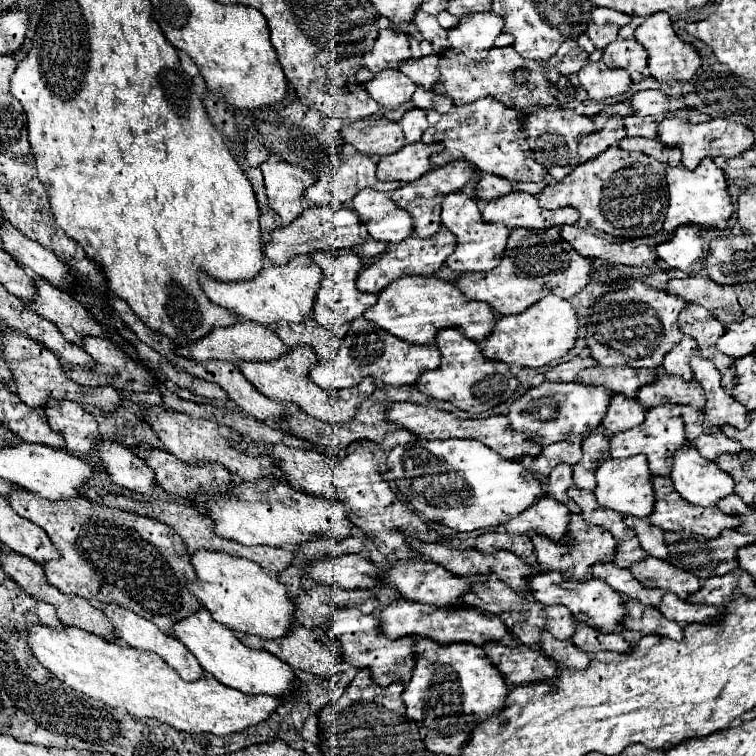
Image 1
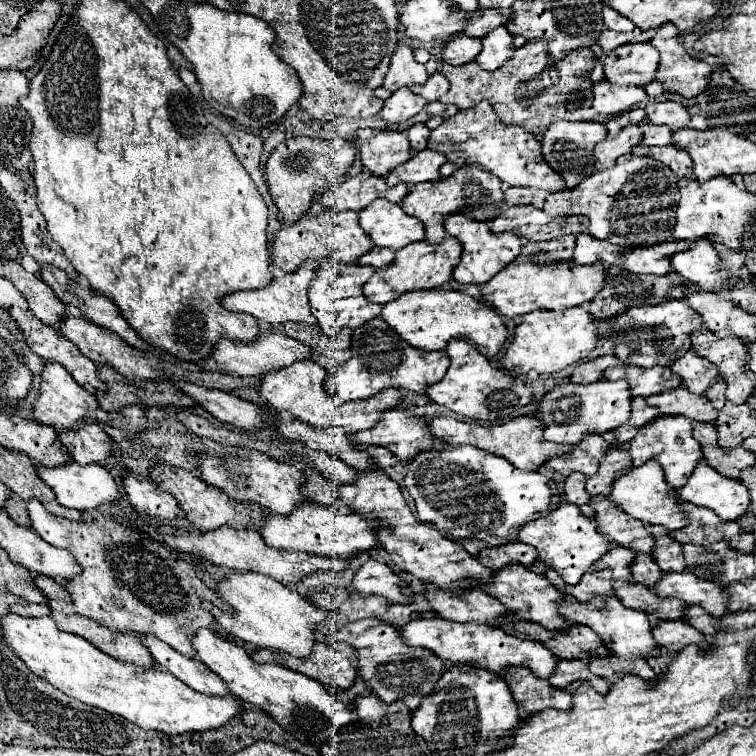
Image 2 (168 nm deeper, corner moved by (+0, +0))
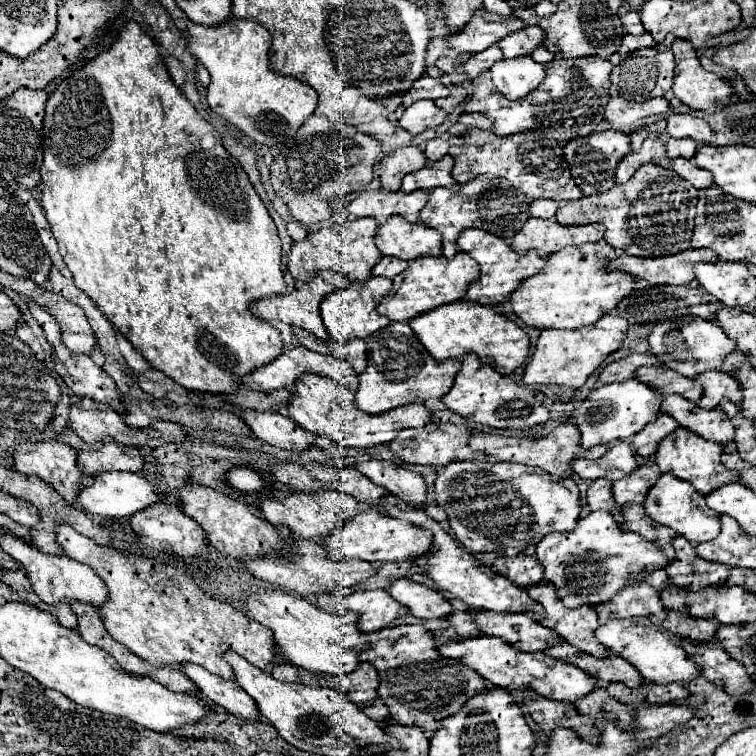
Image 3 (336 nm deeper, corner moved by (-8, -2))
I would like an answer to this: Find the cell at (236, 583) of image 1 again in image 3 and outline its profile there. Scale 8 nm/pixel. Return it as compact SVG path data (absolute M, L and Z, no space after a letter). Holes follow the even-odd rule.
M263 589L247 597L247 615L273 631L275 647L297 667L313 673L349 675L357 663L357 653L369 645L357 627L357 613L325 613L313 607L305 597L291 595L283 589Z

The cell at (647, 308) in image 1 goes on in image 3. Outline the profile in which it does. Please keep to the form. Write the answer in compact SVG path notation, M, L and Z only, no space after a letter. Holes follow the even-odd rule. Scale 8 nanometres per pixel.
M691 317L691 319L681 319L681 321L667 319L667 321L657 321L651 327L653 327L651 335L647 337L651 355L659 357L659 361L665 367L685 377L693 377L709 369L719 369L723 357L737 349L737 345L723 333L723 329L715 321L705 321L701 317Z

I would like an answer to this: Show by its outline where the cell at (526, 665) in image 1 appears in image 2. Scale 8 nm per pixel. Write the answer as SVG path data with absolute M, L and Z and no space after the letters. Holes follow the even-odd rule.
M509 667L503 673L503 681L509 685L513 699L529 713L541 713L545 709L571 709L573 697L549 685L545 679L537 679L527 667Z

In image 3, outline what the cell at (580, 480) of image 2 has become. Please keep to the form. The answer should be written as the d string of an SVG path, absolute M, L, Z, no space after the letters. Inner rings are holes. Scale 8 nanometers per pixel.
M595 479L589 483L587 487L587 505L591 511L599 511L605 509L609 511L617 523L621 523L621 507L613 503L613 495L611 495L611 481L605 479Z

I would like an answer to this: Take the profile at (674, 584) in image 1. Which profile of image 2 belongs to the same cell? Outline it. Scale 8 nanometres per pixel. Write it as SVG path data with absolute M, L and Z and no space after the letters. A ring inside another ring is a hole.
M665 573L655 585L659 597L683 599L689 605L703 607L713 617L723 617L725 609L725 587L705 581L693 573Z

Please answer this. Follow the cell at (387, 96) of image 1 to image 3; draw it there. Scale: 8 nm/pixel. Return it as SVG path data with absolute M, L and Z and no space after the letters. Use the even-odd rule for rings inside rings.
M419 99L405 109L403 117L399 119L399 125L403 129L407 129L409 133L421 133L427 127L435 127L435 125L443 123L445 117L447 117L447 113L443 109L439 109L433 101Z

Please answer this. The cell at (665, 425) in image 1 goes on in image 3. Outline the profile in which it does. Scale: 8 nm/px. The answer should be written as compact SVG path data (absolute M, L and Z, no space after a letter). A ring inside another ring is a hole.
M679 427L675 433L671 433L669 437L665 437L659 443L659 447L657 447L653 457L655 457L655 463L661 469L661 473L671 473L671 475L675 475L675 477L679 477L683 481L689 481L695 487L695 491L705 495L705 493L721 487L721 485L739 481L737 473L727 469L721 463L721 459L719 459L721 451L723 451L721 445L717 445L713 441L705 441L703 437L687 431L685 427Z

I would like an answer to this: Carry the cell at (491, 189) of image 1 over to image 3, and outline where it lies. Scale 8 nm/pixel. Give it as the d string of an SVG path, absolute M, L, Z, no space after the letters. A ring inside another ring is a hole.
M535 199L531 205L529 205L529 215L533 217L541 217L541 219L551 219L555 215L555 211L559 209L559 201L553 201L553 199Z

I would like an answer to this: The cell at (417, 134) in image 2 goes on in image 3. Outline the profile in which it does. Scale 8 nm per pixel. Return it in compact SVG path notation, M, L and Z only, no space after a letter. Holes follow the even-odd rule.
M443 133L443 135L439 135L439 137L435 137L435 139L431 139L431 141L425 143L425 155L427 155L429 161L437 161L443 155L447 155L449 147L459 145L459 143L461 143L459 137L449 135L449 133Z

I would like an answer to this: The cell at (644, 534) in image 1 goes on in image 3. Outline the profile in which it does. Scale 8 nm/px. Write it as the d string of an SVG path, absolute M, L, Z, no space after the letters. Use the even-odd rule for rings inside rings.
M685 537L673 539L675 559L665 567L669 579L687 591L697 591L705 585L723 585L729 577L729 567L715 561L705 561L695 555Z

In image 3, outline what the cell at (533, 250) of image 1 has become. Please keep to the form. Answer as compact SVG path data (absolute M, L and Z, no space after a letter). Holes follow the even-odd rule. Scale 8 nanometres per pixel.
M585 243L581 247L571 245L547 255L545 267L519 283L509 295L513 313L529 327L537 329L577 329L587 323L595 323L601 315L617 307L617 303L629 295L633 277L623 271L607 271L609 259L617 257L609 245Z

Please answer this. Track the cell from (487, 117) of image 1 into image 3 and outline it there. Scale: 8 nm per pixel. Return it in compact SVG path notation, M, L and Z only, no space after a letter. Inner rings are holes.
M467 127L467 131L461 137L463 145L449 149L449 155L455 159L451 175L457 183L467 183L479 173L491 173L495 177L507 179L517 191L525 193L531 199L545 197L571 201L583 195L569 175L569 167L565 167L563 147L555 139L537 139L531 131L497 137L491 131L479 127Z

